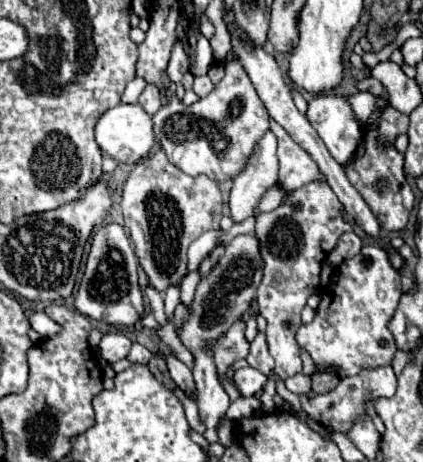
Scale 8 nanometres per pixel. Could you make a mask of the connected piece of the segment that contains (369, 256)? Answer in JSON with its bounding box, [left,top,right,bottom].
[295,245,401,379]

